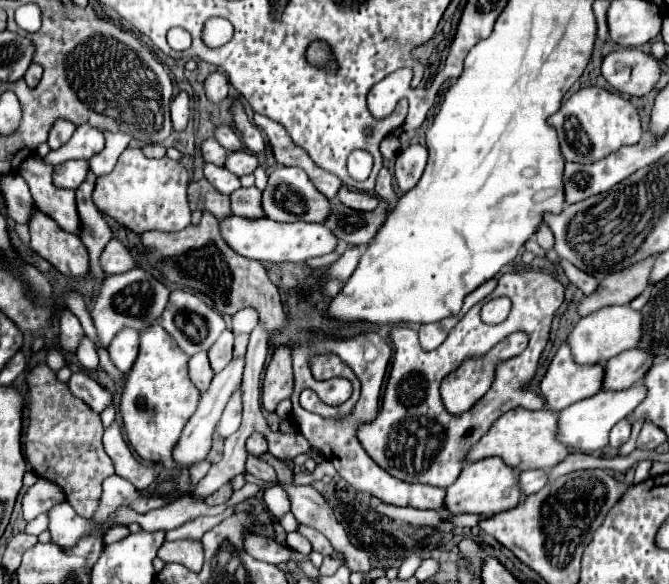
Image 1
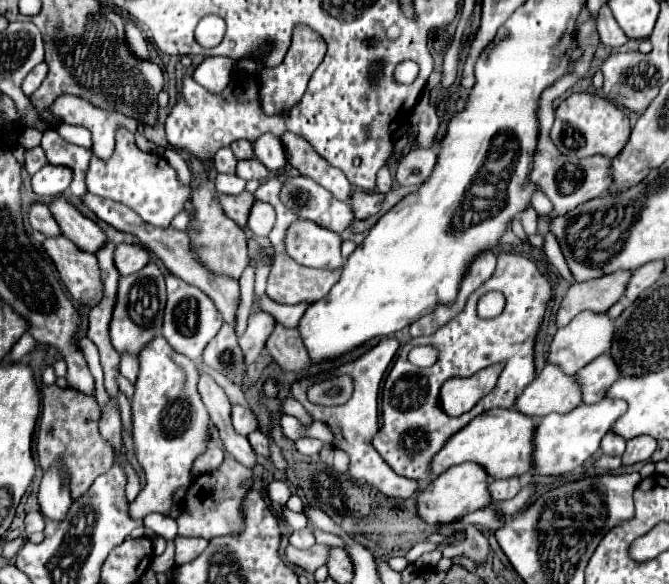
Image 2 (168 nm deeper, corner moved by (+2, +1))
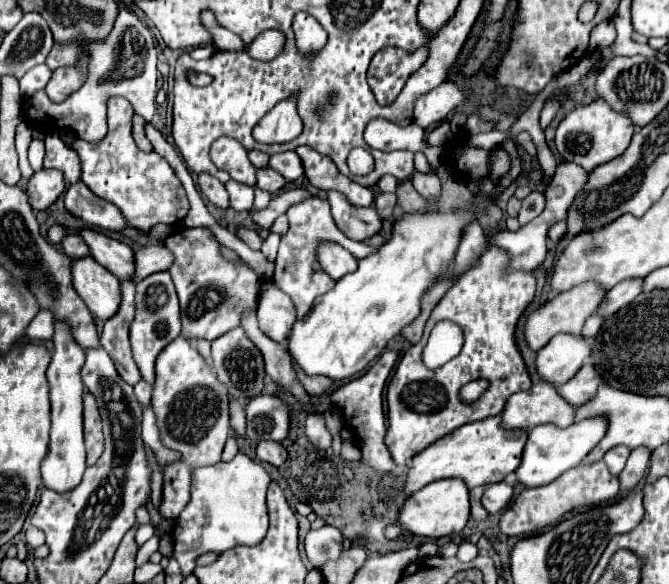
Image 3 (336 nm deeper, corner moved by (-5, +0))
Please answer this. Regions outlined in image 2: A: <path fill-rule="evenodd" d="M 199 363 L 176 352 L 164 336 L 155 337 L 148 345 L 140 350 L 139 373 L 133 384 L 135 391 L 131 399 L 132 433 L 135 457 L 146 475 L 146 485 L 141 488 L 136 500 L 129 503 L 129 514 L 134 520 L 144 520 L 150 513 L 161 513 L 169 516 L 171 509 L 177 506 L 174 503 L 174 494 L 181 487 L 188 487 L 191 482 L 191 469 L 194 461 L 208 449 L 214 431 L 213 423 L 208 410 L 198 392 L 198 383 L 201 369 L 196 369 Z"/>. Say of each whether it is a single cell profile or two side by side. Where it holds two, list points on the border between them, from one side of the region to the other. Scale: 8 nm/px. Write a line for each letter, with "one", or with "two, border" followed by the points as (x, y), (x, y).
A: one

